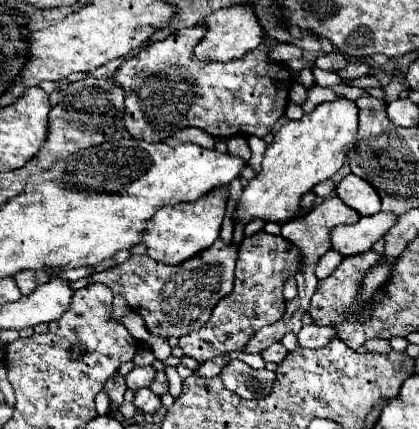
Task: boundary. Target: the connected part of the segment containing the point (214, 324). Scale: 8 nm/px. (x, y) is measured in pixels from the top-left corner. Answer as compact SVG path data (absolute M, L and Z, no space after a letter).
M267 232L245 236L241 242L241 254L237 258L237 284L233 292L221 298L221 302L213 308L211 320L201 330L189 332L179 340L183 352L203 364L223 352L241 350L249 336L253 336L263 326L281 320L285 314L283 284L299 272L301 260L301 250L283 236L271 236Z

